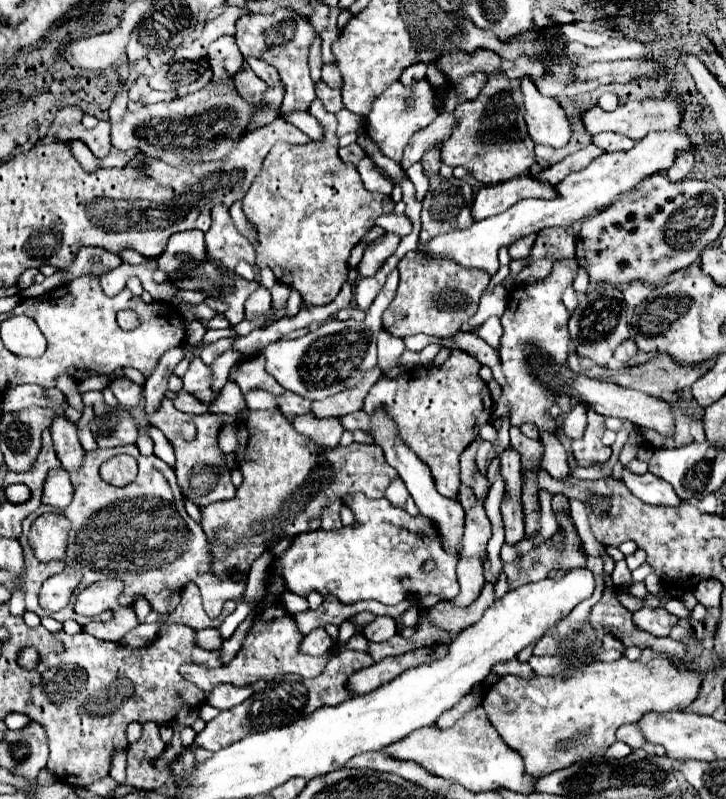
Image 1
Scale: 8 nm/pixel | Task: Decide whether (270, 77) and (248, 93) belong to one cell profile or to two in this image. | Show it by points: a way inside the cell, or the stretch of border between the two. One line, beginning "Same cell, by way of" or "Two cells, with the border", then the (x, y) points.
Two cells, with the border (244, 63), (247, 63), (268, 87)

